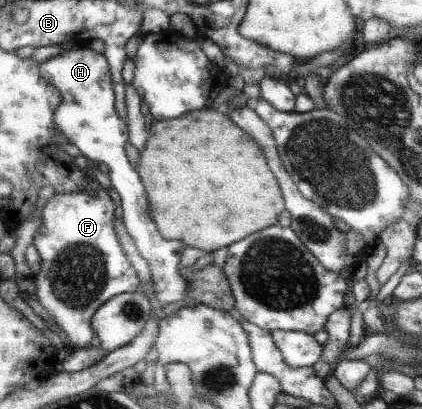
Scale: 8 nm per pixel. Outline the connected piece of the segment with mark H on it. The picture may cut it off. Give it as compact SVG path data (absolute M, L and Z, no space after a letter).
M78 45L76 48L61 51L59 56L51 57L49 61L39 65L39 72L41 78L53 86L61 98L61 103L54 110L52 118L56 134L63 134L86 159L108 166L109 188L114 188L119 196L122 223L129 238L133 240L139 254L148 262L154 298L161 305L181 302L185 298L187 283L177 273L177 264L185 246L181 242L168 242L161 238L147 214L143 186L123 149L128 137L128 128L126 122L118 117L114 107L110 70L103 53L95 53L87 45Z

